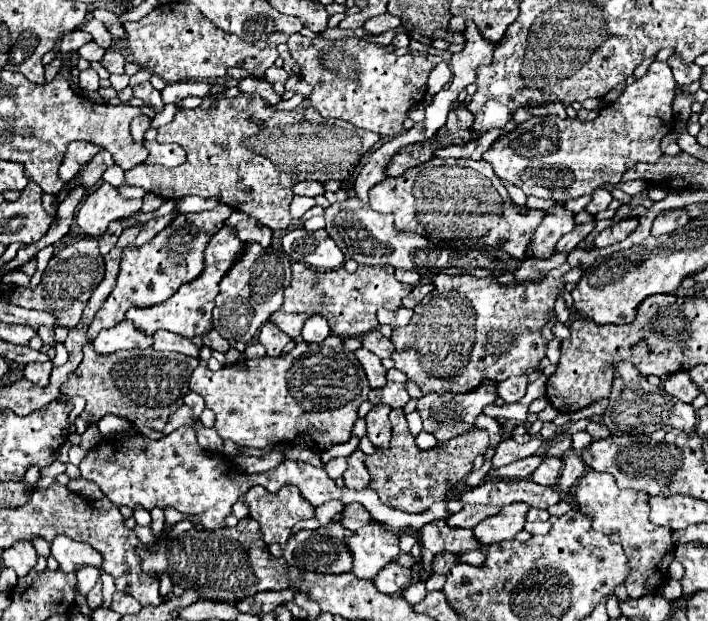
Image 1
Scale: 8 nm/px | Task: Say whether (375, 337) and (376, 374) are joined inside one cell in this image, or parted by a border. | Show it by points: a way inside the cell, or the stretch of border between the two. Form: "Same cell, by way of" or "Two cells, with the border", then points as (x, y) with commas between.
Two cells, with the border (363, 347), (367, 348), (368, 350), (370, 350), (370, 352), (373, 352), (374, 354), (376, 354), (376, 356), (378, 356), (378, 358), (381, 359)

